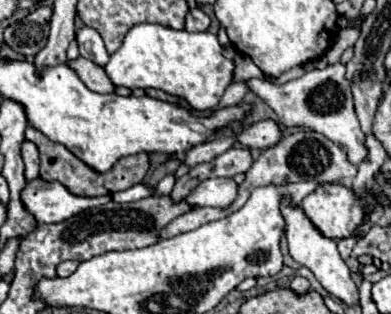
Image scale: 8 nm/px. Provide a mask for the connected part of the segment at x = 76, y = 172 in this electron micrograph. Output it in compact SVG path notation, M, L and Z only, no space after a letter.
M27 126L27 132L25 132L25 140L33 142L37 148L39 148L39 158L41 158L41 178L45 180L57 180L61 182L69 192L77 194L77 196L111 196L119 190L127 190L131 188L133 184L139 184L143 182L147 170L149 170L149 156L145 152L139 152L139 154L133 154L133 156L125 156L121 160L117 160L117 164L107 170L107 172L97 172L93 168L89 168L85 162L81 162L75 154L71 154L65 146L49 140L45 134L41 134L37 128L33 126Z

